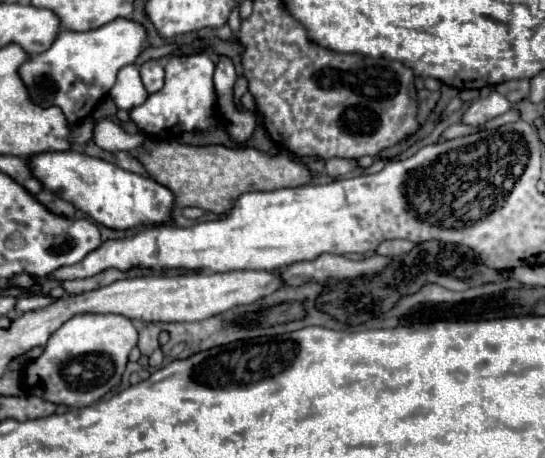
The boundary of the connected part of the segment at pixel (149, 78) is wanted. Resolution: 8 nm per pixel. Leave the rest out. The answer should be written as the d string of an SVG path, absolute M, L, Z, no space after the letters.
M148 60L140 66L140 76L142 76L142 82L146 86L146 90L152 94L152 92L158 92L162 86L164 86L164 70L160 66L158 60Z

